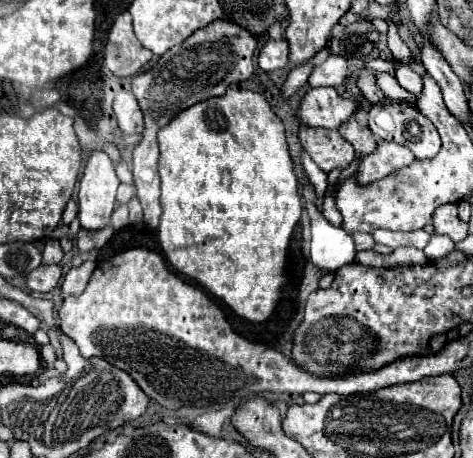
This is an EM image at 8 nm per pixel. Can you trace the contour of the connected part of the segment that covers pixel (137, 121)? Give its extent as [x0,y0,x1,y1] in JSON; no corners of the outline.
[114,91,144,133]

